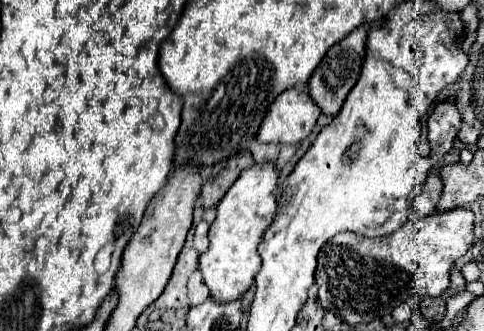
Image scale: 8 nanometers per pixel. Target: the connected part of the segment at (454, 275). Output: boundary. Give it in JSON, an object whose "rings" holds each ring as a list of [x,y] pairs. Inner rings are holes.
{"rings":[[[452,269],[452,273],[450,273],[450,287],[448,287],[448,293],[452,295],[452,293],[458,293],[458,291],[464,291],[464,277],[462,277],[462,273],[458,271],[458,269]]]}

